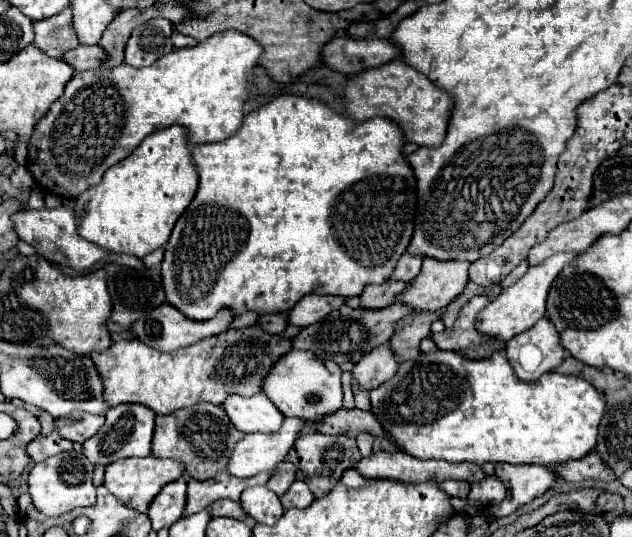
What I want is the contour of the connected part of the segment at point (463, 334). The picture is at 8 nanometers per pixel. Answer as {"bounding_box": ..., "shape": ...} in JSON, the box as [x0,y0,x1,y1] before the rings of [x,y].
{"bounding_box":[431,295,505,359],"shape":[[[485,295],[473,297],[469,303],[465,303],[455,319],[455,325],[451,329],[445,329],[443,333],[431,333],[431,339],[435,341],[437,349],[445,351],[457,351],[467,359],[485,359],[491,357],[493,351],[505,349],[503,343],[499,343],[493,337],[481,335],[475,329],[475,315],[487,307],[489,299]]]}

